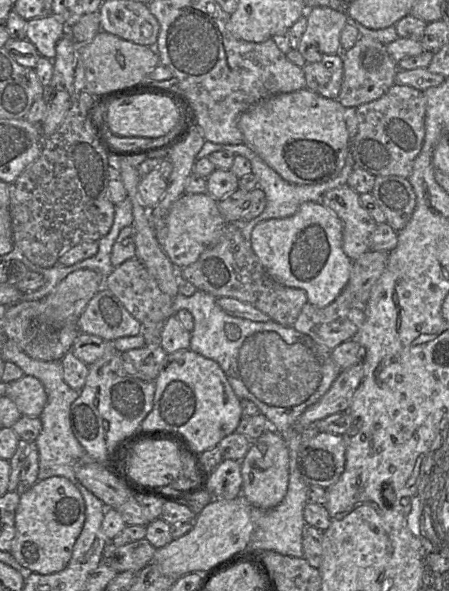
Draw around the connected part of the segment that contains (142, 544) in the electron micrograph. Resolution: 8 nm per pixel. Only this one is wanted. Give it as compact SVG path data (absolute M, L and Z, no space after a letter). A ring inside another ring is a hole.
M145 538L123 546L115 546L109 541L103 550L100 564L105 564L118 573L140 572L152 562L155 550Z

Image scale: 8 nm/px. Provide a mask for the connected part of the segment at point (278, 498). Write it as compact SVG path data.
M273 428L251 441L249 450L240 461L242 496L253 506L263 510L276 507L285 497L289 480L289 449L283 437Z

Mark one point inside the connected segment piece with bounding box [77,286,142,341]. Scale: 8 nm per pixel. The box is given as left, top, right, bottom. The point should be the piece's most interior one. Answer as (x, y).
(105, 316)

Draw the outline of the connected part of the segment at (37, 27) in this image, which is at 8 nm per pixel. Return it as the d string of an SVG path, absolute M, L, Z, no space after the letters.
M53 14L27 21L26 38L41 56L53 60L56 44L67 33L64 22Z

